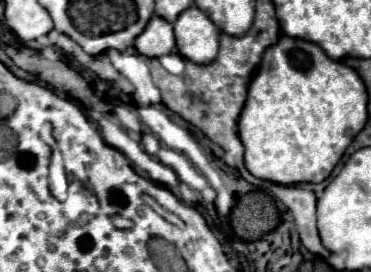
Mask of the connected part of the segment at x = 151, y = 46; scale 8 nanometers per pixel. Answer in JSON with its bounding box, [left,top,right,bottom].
[136,16,174,58]

